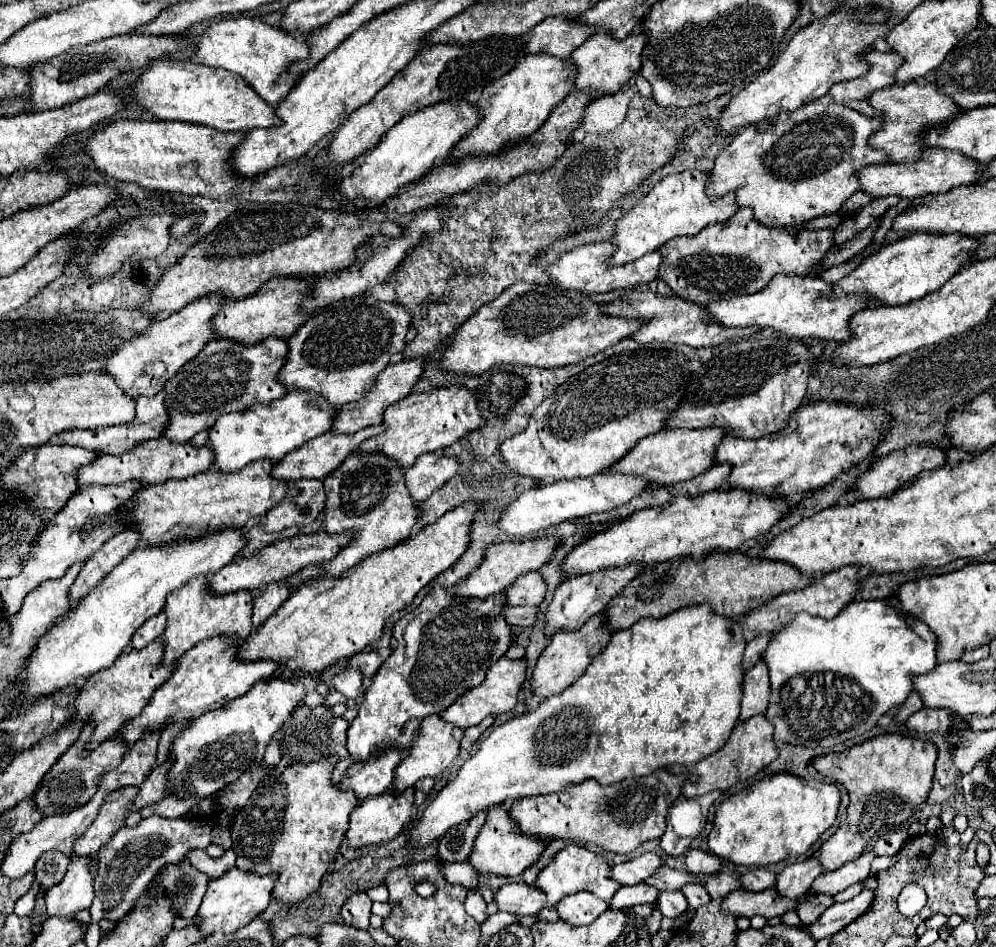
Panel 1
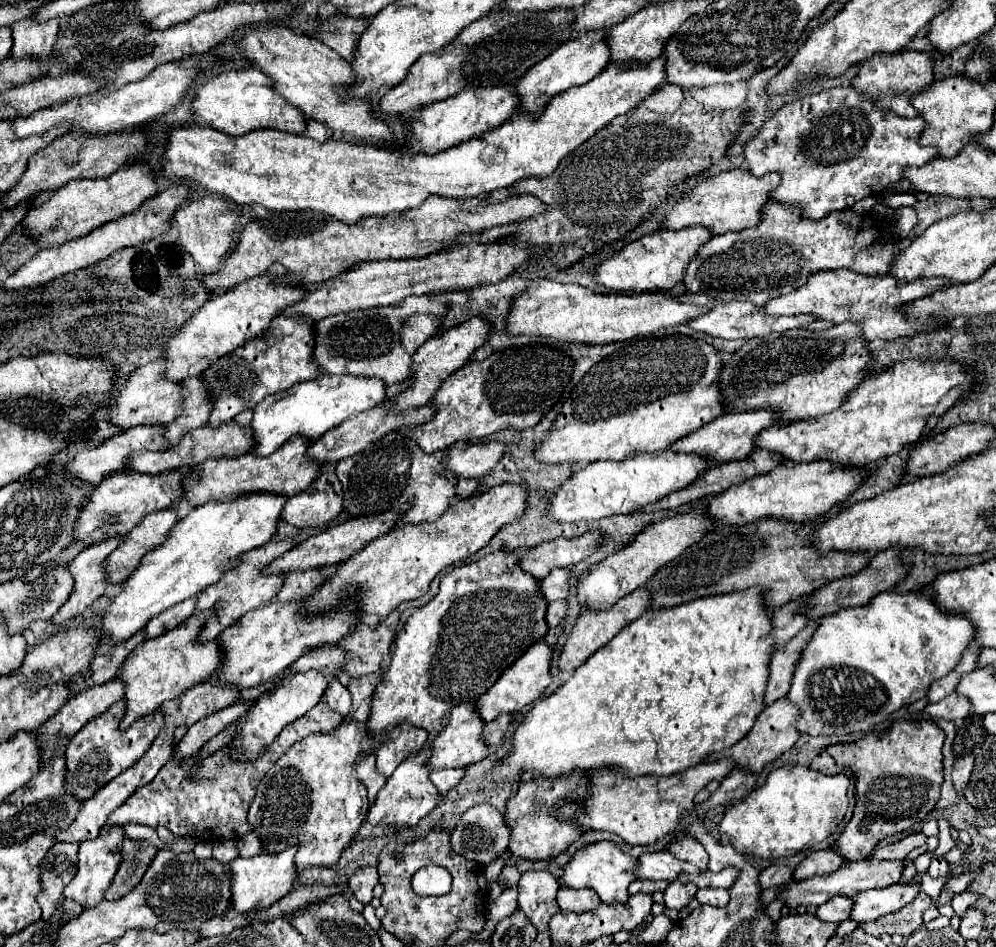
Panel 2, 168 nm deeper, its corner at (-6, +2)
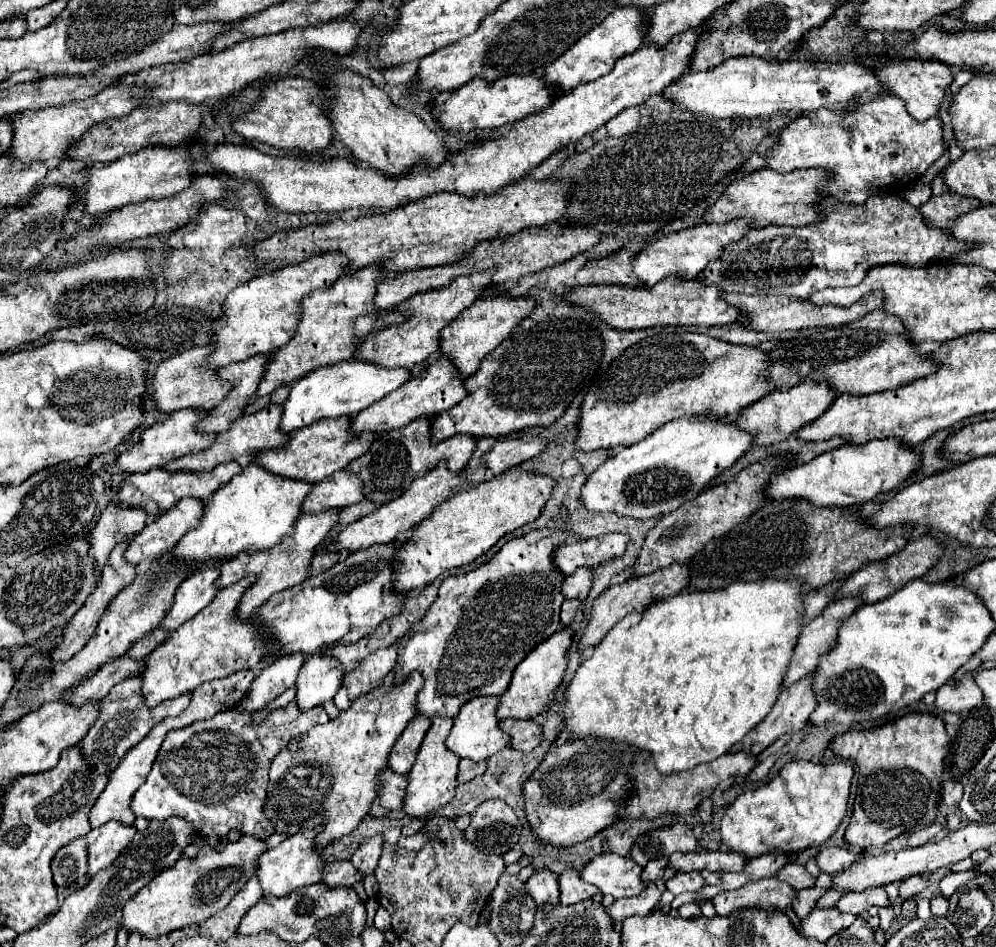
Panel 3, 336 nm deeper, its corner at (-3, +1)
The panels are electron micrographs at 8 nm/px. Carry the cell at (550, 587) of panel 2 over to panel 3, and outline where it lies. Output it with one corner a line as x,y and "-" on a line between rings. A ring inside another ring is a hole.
580,567
576,569
576,573
568,575
562,583
562,595
564,599
584,599
590,591
592,585
592,569
588,567

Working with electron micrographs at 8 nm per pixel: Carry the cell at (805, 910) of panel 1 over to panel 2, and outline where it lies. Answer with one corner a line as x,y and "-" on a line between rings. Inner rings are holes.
831,898
829,902
821,904
817,908
817,916
821,920
827,920
827,922
843,922
847,920
847,914
851,912
851,906
853,906
853,900
851,898

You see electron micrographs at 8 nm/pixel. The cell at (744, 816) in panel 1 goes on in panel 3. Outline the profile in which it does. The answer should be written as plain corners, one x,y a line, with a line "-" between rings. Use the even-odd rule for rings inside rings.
792,761
784,765
770,783
748,789
726,809
722,817
722,843
726,849
750,857
766,853
800,853
808,847
822,845
836,833
846,815
850,779
854,769
850,763
814,765
808,761

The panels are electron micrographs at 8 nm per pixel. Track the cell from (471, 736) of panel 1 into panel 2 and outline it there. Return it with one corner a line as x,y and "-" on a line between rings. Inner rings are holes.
501,714
497,720
485,724
485,730
483,730
483,738
489,746
495,746
495,744
503,744
507,732
509,732
509,726
513,722
513,714

